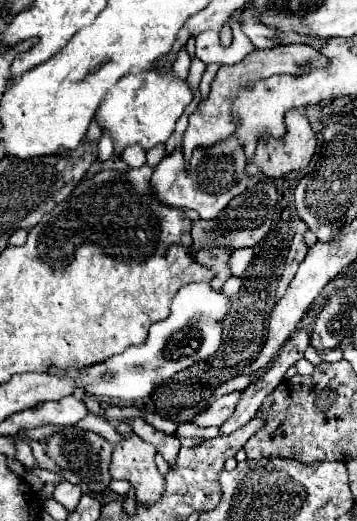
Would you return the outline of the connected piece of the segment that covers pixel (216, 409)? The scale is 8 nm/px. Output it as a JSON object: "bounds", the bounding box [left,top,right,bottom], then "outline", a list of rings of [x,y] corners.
{"bounds":[191,392,241,428],"outline":[[[231,392],[223,398],[217,398],[213,400],[213,404],[203,410],[201,414],[197,414],[191,422],[199,428],[207,428],[207,426],[221,426],[231,414],[233,414],[233,408],[237,406],[237,396],[241,396],[239,392]]]}

